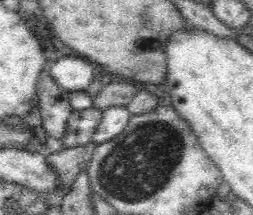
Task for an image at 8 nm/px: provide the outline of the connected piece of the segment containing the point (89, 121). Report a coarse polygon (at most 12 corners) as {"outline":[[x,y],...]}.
{"outline":[[72,111],[62,148],[92,141],[103,111]]}

